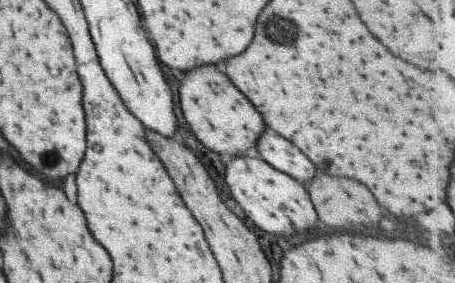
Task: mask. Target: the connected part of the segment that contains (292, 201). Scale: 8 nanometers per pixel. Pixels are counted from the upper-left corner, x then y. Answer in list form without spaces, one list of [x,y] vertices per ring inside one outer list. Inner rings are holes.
[[[255,154],[233,156],[225,166],[225,183],[245,215],[267,233],[295,235],[317,227],[317,213],[303,185],[297,185],[297,181],[287,173],[277,171],[263,158],[255,157]]]

